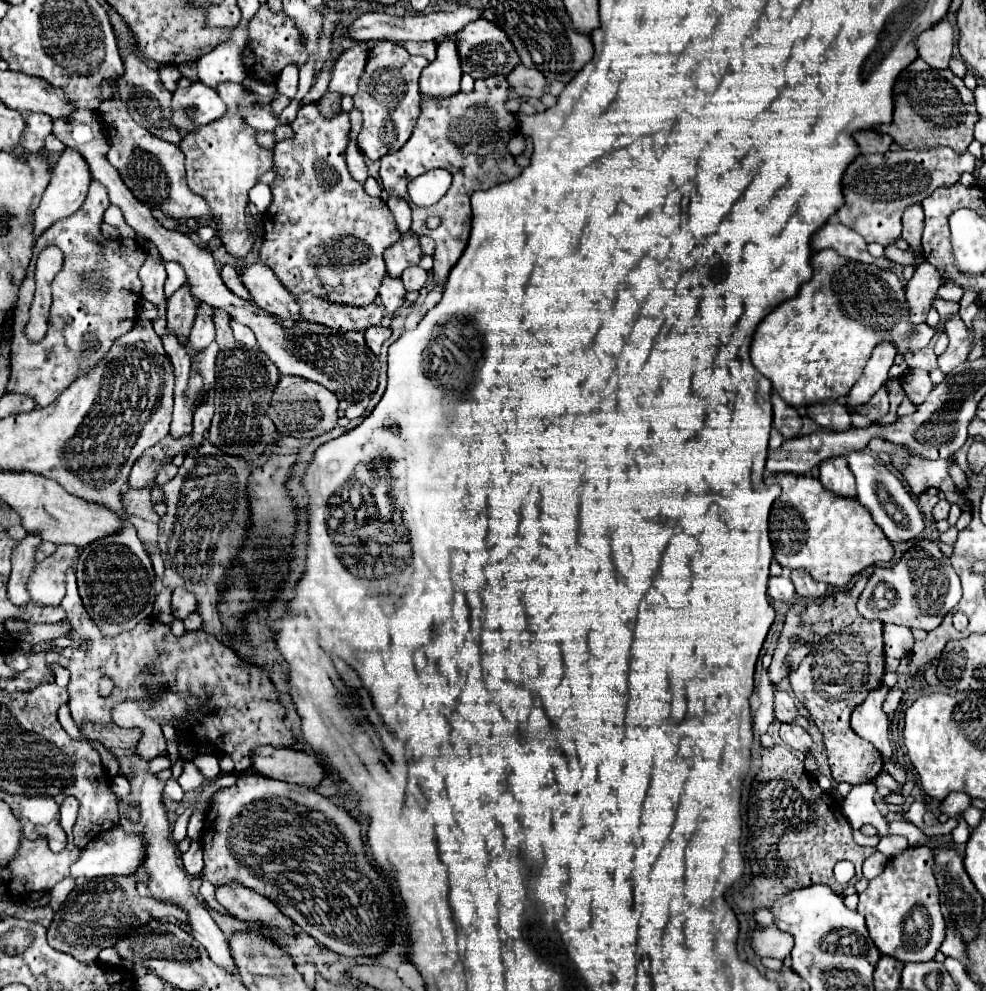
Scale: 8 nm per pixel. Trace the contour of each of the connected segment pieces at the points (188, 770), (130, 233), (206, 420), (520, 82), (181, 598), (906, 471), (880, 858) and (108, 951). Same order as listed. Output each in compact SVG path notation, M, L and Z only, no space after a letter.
M179 756L179 759L184 763L184 772L182 772L182 776L178 778L178 784L182 786L182 790L184 792L192 792L192 790L198 790L204 782L206 782L206 778L202 776L202 772L194 766L194 762L186 760Z
M110 206L104 213L103 221L115 226L119 230L119 233L124 235L121 238L135 239L137 236L134 230L125 222L122 212L118 210L118 206Z
M204 402L194 410L194 430L192 430L192 446L200 446L204 442L204 432L210 428L214 416L214 404Z
M524 64L516 66L510 76L508 82L512 86L512 90L518 96L530 96L530 98L542 98L546 92L546 78L540 70L536 68L526 68Z
M174 588L172 592L172 614L174 618L186 618L188 614L196 612L196 596L186 588Z
M908 458L908 466L902 468L902 476L906 478L912 494L922 494L928 488L936 488L944 492L950 504L958 503L961 495L957 494L956 486L948 480L948 460L926 460L926 458Z
M874 852L874 854L872 854L870 858L866 858L866 862L864 862L864 868L862 868L864 878L866 878L866 880L876 878L876 876L886 868L886 862L888 862L888 858L886 858L884 854Z
M109 947L100 951L98 960L102 962L102 964L105 963L108 966L115 966L121 961L121 957L114 948Z

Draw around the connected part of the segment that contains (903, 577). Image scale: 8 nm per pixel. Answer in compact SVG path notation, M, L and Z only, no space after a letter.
M924 540L910 548L896 566L874 568L874 574L860 594L856 608L866 620L880 620L884 624L892 622L930 632L940 626L944 616L958 604L960 598L960 578L950 566L950 560L938 550L934 542Z

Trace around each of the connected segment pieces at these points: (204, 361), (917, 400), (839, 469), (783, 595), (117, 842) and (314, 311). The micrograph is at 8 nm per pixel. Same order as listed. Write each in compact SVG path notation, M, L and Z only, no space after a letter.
M212 342L202 354L198 354L192 360L192 370L198 370L198 374L204 380L204 388L202 388L204 392L214 388L214 360L216 360L216 354L218 354L218 344Z
M908 370L906 374L900 376L900 384L902 384L906 396L910 398L910 402L916 406L920 406L926 400L928 392L934 388L928 372L924 372L924 370Z
M830 458L824 460L820 464L820 482L826 490L846 496L846 498L854 498L856 496L856 482L854 482L854 474L848 468L848 462L844 458Z
M772 576L768 582L768 594L772 600L780 600L780 602L790 602L794 598L794 584L790 582L788 576Z
M122 826L112 828L112 842L94 840L82 850L80 860L72 866L70 876L132 876L146 858L144 834L126 832Z
M310 292L298 296L298 304L302 306L302 318L308 322L324 324L342 332L364 332L370 326L380 326L384 318L384 310L374 302L370 306L352 308L352 306L334 306L322 298L312 296Z

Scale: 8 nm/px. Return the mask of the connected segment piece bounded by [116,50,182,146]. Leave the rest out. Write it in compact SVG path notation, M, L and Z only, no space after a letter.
M130 50L130 54L124 58L124 76L118 78L116 82L116 88L120 92L120 98L122 102L128 102L128 110L130 110L130 116L142 126L146 128L150 134L158 136L158 138L164 138L166 142L172 142L176 146L180 146L180 132L176 130L176 126L172 124L170 120L170 102L172 102L172 94L162 86L160 82L160 76L154 68L150 68L146 62L142 62L138 56L136 56L136 50Z

